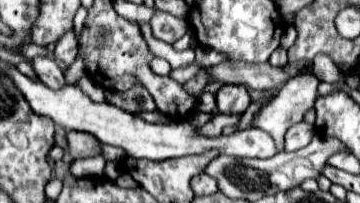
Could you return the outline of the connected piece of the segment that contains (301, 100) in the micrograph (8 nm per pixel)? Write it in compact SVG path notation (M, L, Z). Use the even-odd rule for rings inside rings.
M300 73L280 87L280 91L254 117L254 127L272 135L276 149L284 149L284 135L290 125L302 121L304 113L316 101L318 79L312 73Z

